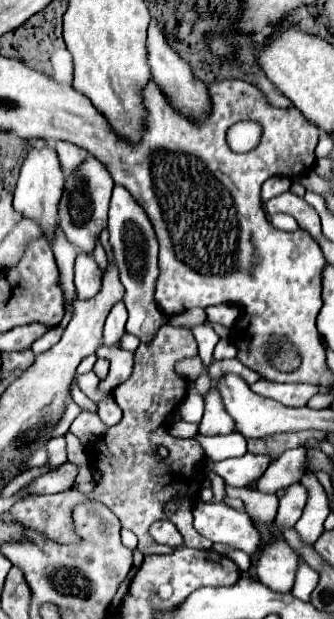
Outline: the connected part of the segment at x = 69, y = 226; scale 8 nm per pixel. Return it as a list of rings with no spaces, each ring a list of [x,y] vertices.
[[[87,156],[79,168],[75,168],[65,178],[65,190],[59,202],[59,226],[65,232],[67,240],[77,246],[83,252],[93,252],[95,240],[99,238],[101,230],[107,226],[107,208],[109,198],[113,190],[111,174],[107,172],[107,166],[93,156]]]

